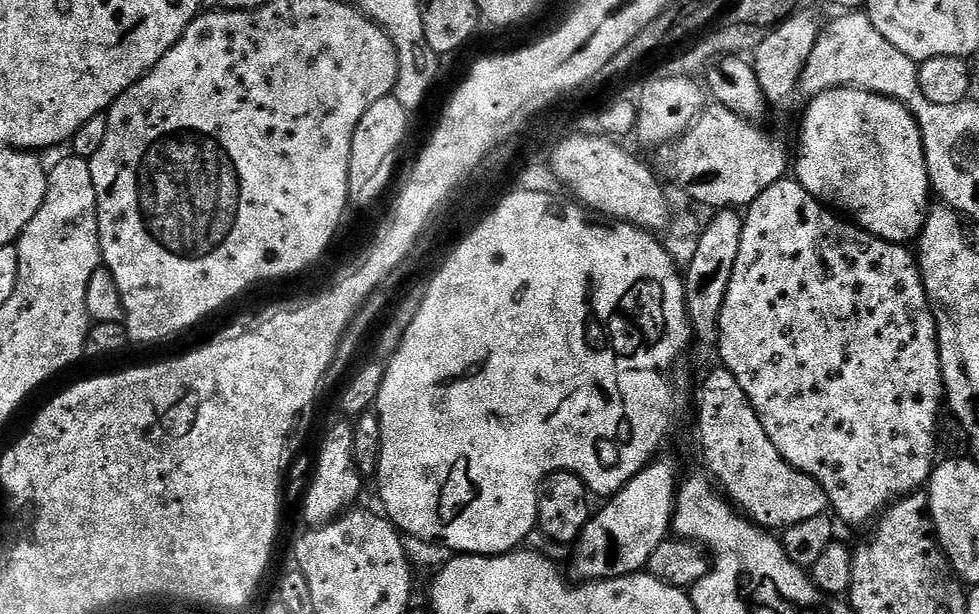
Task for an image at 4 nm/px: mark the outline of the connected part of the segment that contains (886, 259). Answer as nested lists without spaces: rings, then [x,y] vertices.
[[[785,178],[774,182],[770,190],[762,190],[762,194],[758,194],[758,198],[748,205],[743,218],[742,246],[738,246],[738,262],[734,262],[730,290],[726,290],[726,302],[720,315],[719,363],[728,368],[734,378],[738,378],[738,386],[742,386],[746,398],[750,398],[750,406],[754,406],[762,422],[762,430],[766,430],[770,442],[774,442],[778,454],[782,454],[790,466],[814,478],[814,482],[822,486],[828,495],[831,511],[848,524],[871,525],[897,500],[919,493],[928,484],[938,460],[936,427],[940,424],[940,408],[942,412],[946,397],[936,319],[928,305],[917,257],[913,253],[911,256],[905,245],[891,244],[879,236],[871,236],[855,223],[841,218],[831,207],[821,204],[810,195],[795,178]]]

